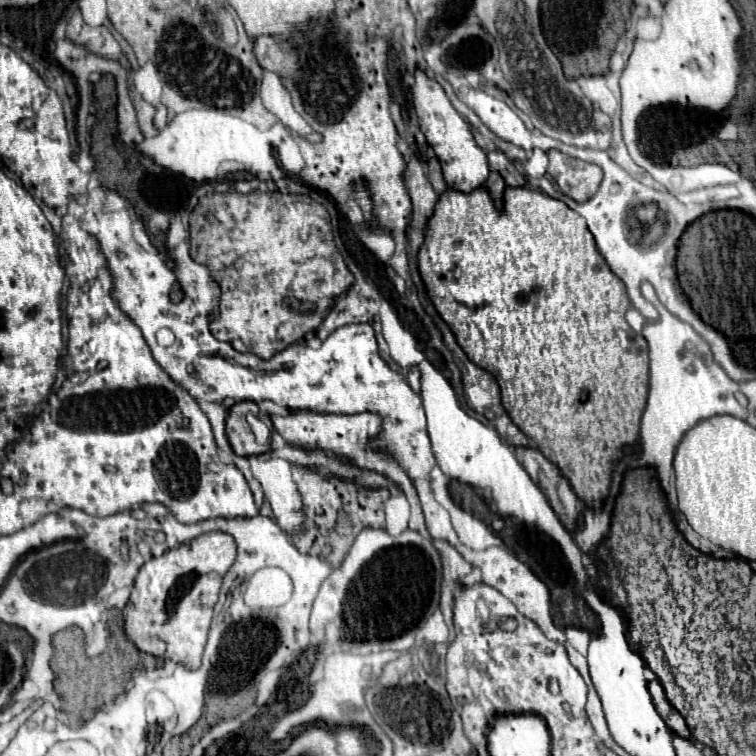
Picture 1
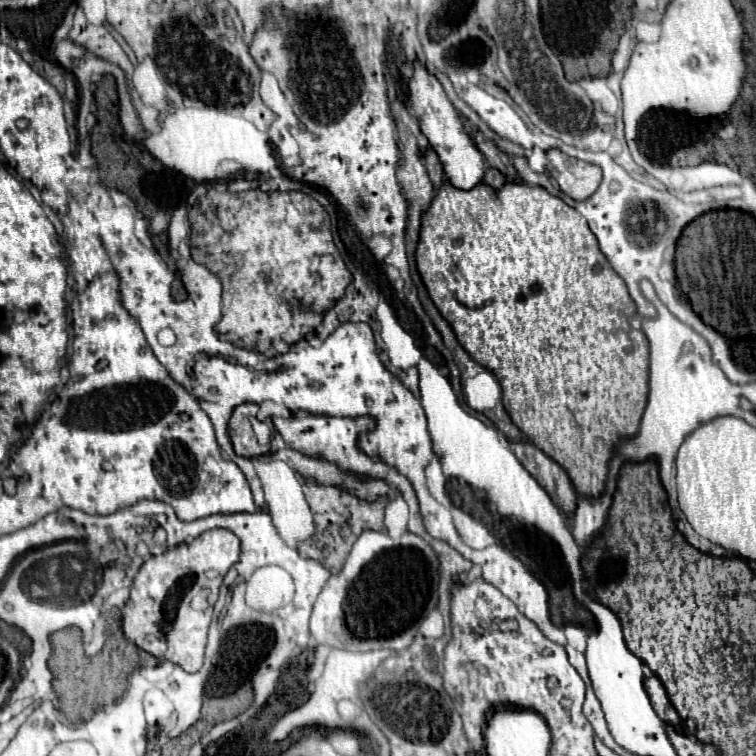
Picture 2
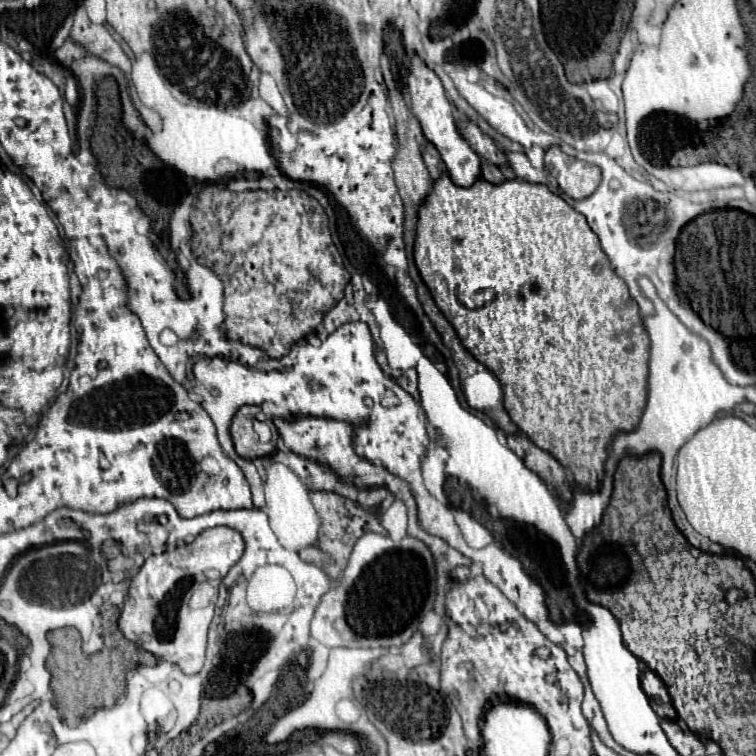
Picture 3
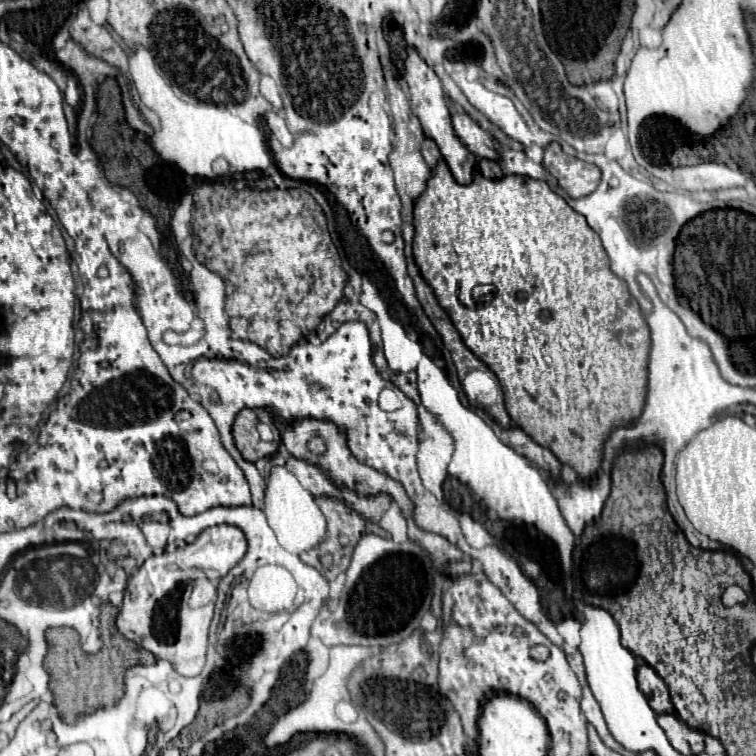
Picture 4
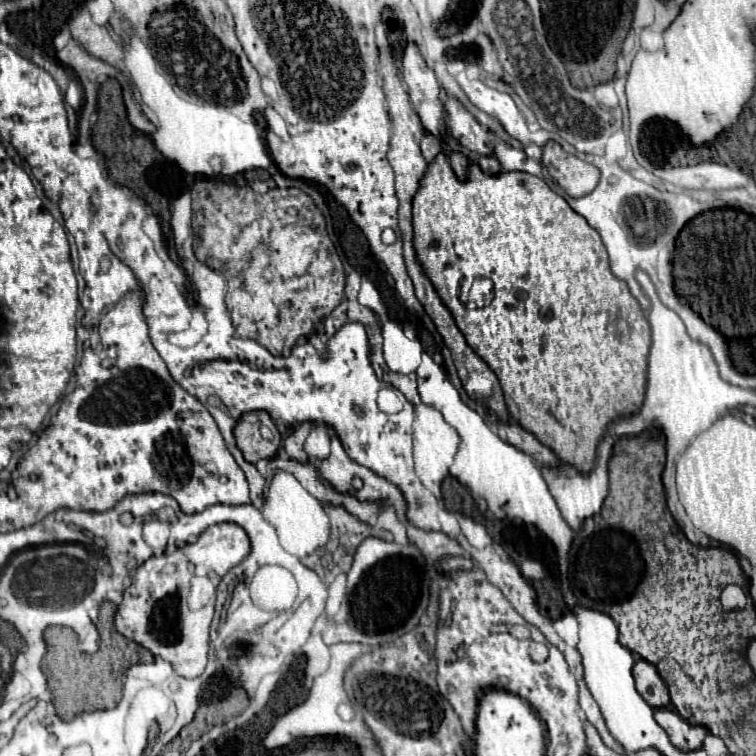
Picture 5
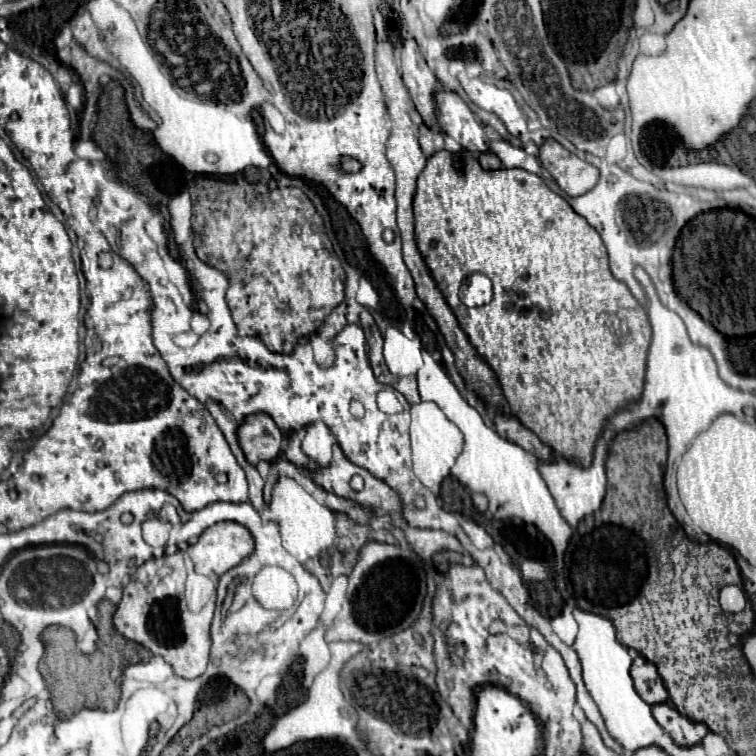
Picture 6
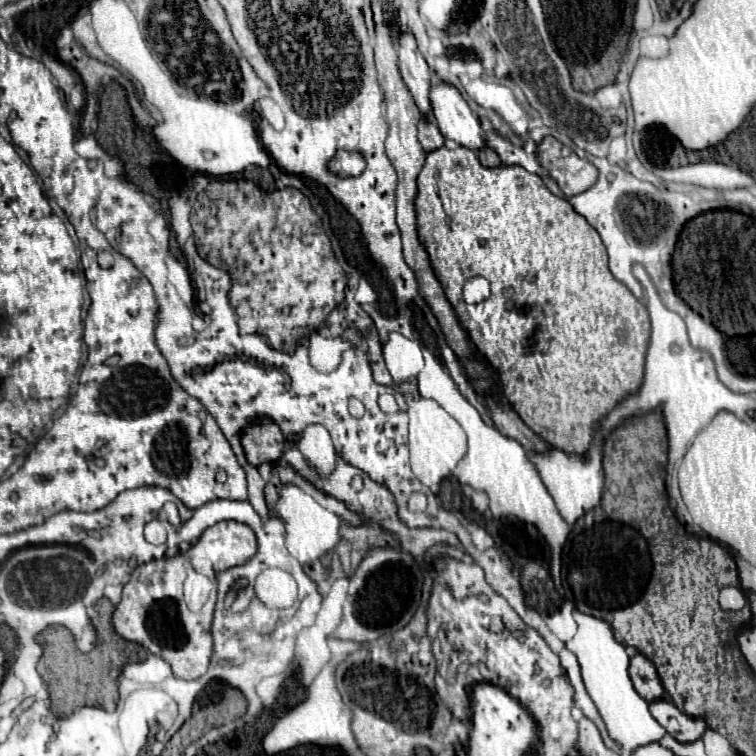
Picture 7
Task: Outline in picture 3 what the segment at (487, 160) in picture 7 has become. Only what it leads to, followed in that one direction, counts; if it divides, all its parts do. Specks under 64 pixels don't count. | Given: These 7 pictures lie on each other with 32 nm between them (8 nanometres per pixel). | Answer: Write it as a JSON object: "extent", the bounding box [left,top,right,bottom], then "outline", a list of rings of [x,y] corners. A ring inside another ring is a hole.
{"extent":[482,164,506,184],"outline":[[[482,164],[482,178],[490,184],[502,184],[506,180],[506,176],[502,174],[502,170],[498,166],[492,166],[492,164]]]}

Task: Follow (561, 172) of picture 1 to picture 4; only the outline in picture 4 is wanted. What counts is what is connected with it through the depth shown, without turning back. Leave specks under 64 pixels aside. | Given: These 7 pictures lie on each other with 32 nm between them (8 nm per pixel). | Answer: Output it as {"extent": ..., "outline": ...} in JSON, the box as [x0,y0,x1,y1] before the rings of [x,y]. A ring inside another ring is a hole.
{"extent":[544,142,602,198],"outline":[[[556,142],[544,148],[544,168],[558,180],[558,186],[570,198],[584,198],[592,194],[602,178],[598,166],[564,154]]]}

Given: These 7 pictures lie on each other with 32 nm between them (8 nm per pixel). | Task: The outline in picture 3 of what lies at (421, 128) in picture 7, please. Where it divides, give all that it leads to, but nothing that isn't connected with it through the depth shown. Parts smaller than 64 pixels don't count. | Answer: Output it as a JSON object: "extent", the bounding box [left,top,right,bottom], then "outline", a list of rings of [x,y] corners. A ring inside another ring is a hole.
{"extent":[422,142,442,182],"outline":[[[428,142],[426,146],[424,146],[424,152],[422,152],[422,156],[424,156],[424,162],[426,162],[426,168],[428,168],[428,172],[430,172],[430,178],[436,182],[438,178],[440,178],[440,174],[442,174],[442,158],[440,158],[440,154],[436,152],[436,148]]]}

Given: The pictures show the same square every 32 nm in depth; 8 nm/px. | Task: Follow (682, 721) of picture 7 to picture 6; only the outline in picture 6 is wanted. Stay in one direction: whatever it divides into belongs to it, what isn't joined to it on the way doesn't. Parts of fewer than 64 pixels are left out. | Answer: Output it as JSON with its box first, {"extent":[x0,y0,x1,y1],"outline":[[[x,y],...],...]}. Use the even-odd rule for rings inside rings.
{"extent":[652,704,708,748],"outline":[[[656,704],[652,706],[652,714],[662,724],[662,728],[672,736],[672,740],[682,748],[692,748],[700,744],[708,732],[706,724],[696,724],[684,718],[672,704]]]}

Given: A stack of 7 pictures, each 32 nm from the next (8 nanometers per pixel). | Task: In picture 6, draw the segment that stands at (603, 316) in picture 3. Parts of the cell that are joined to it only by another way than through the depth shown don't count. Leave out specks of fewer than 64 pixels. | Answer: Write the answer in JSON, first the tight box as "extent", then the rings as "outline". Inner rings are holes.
{"extent":[414,150,650,468],"outline":[[[440,150],[436,152],[424,172],[418,178],[418,192],[414,196],[414,232],[416,232],[416,244],[418,250],[438,284],[446,304],[452,308],[460,328],[466,332],[470,344],[476,348],[478,356],[494,370],[494,374],[500,380],[508,410],[512,416],[516,416],[526,428],[530,428],[544,444],[548,444],[556,454],[564,456],[570,462],[578,462],[580,466],[588,468],[592,464],[592,454],[596,446],[596,438],[602,434],[604,424],[608,418],[612,418],[616,412],[624,410],[630,406],[630,400],[638,400],[642,396],[642,376],[646,376],[646,352],[650,348],[650,322],[646,316],[646,310],[638,304],[638,300],[630,294],[626,284],[616,280],[610,272],[608,266],[608,252],[606,246],[600,238],[600,234],[580,216],[572,210],[572,206],[558,194],[554,194],[540,176],[530,174],[520,168],[512,170],[482,170],[478,160],[470,152],[448,152]],[[460,156],[464,160],[464,168],[458,172],[454,168],[454,158]],[[472,274],[484,274],[492,280],[492,290],[494,298],[486,306],[476,306],[476,308],[466,308],[460,298],[460,286],[468,282]]]}

